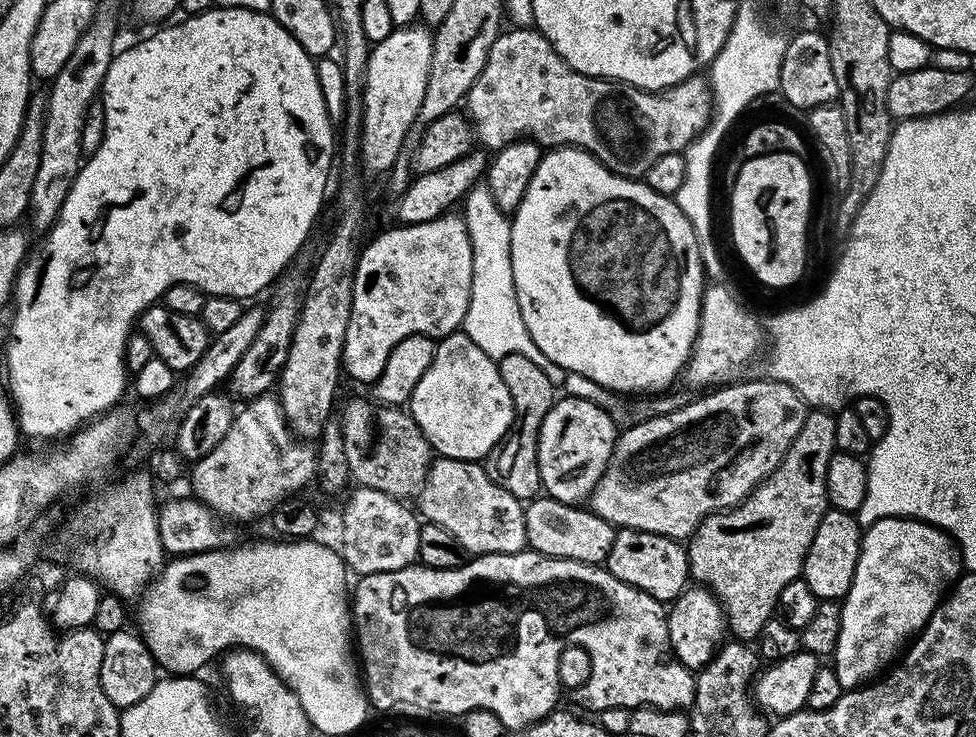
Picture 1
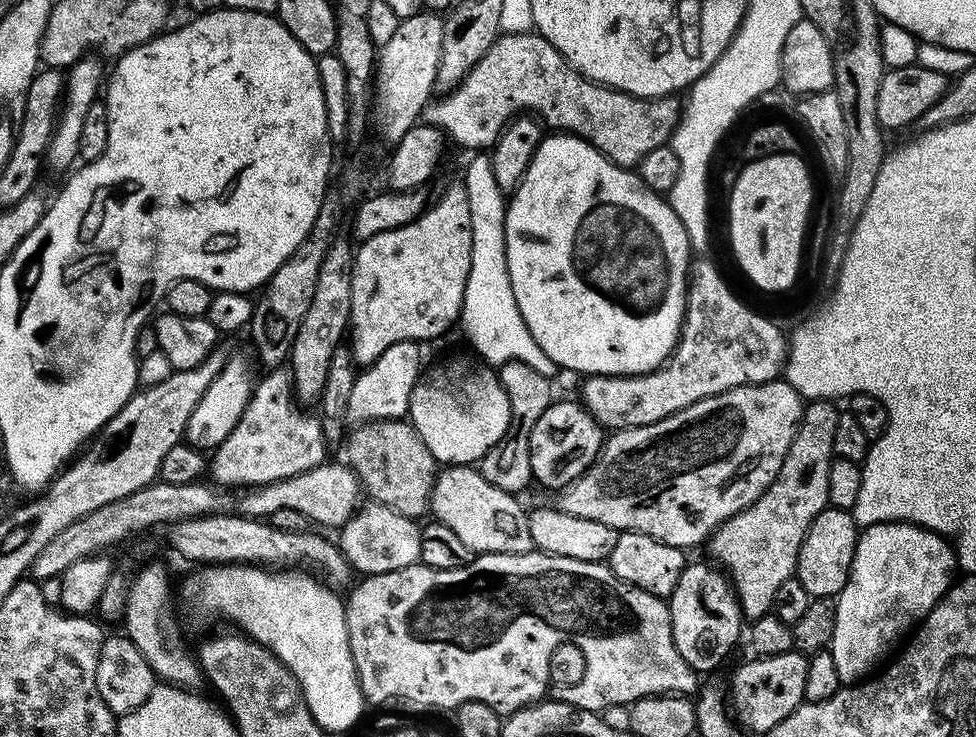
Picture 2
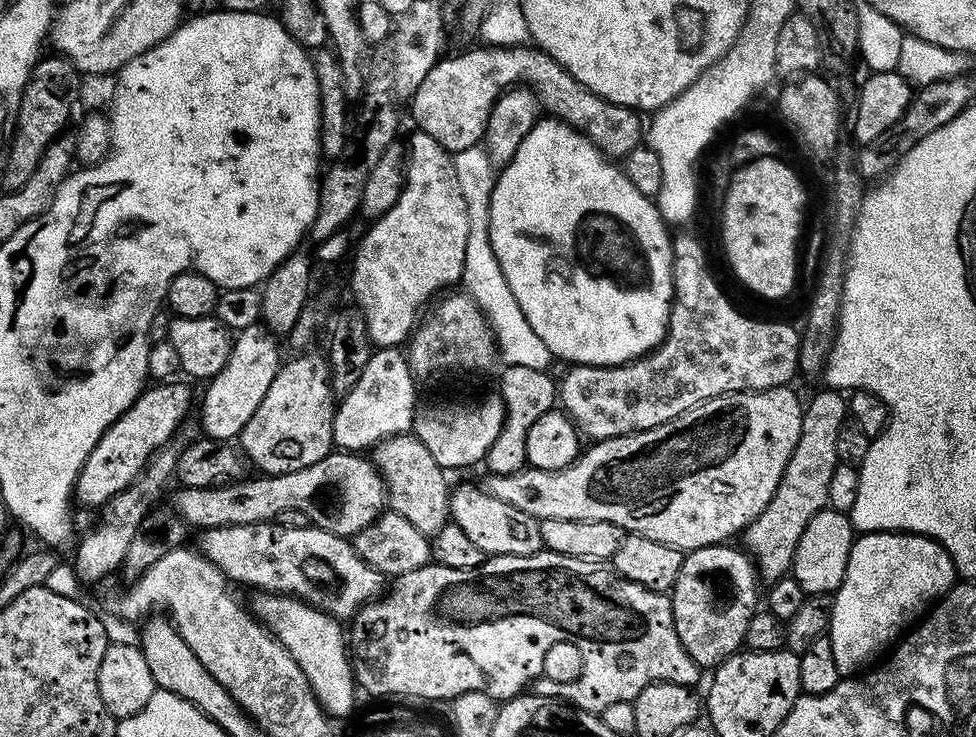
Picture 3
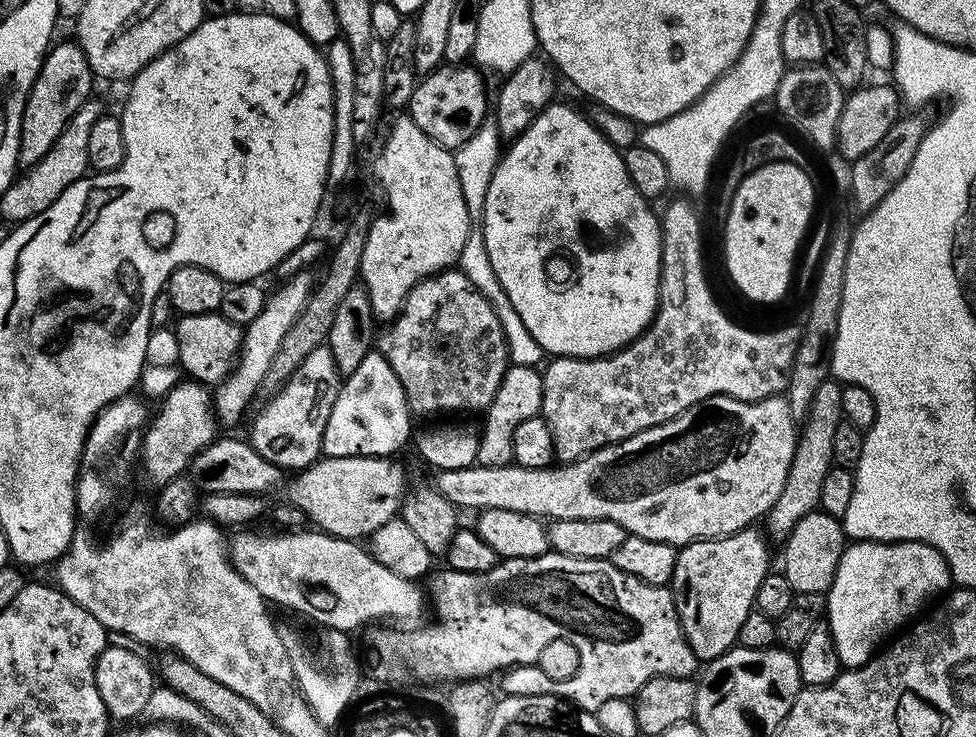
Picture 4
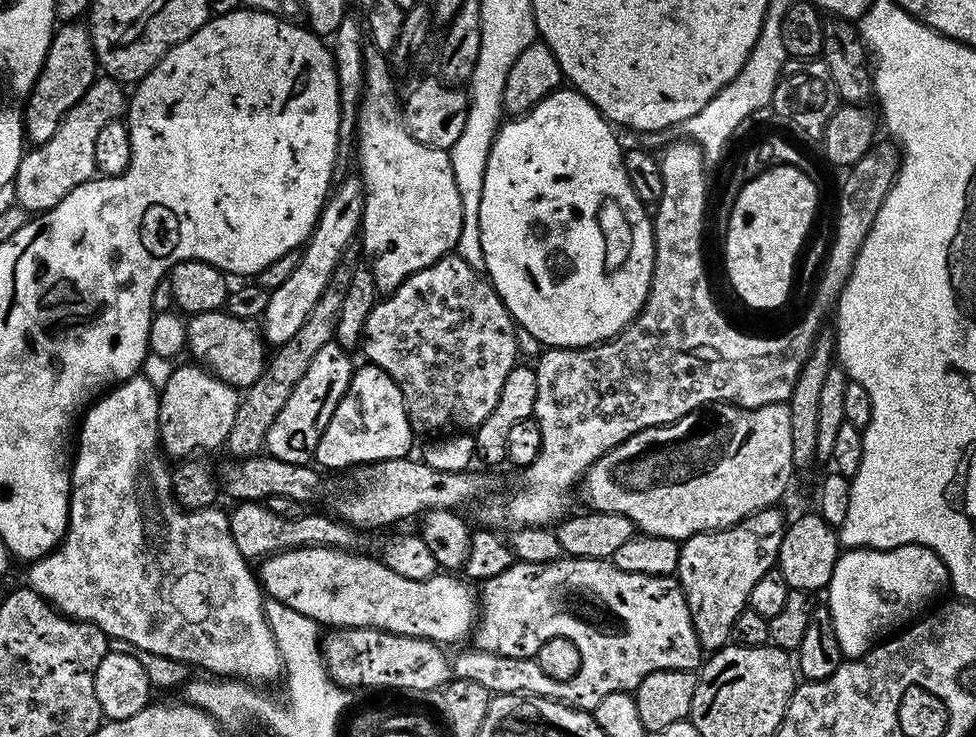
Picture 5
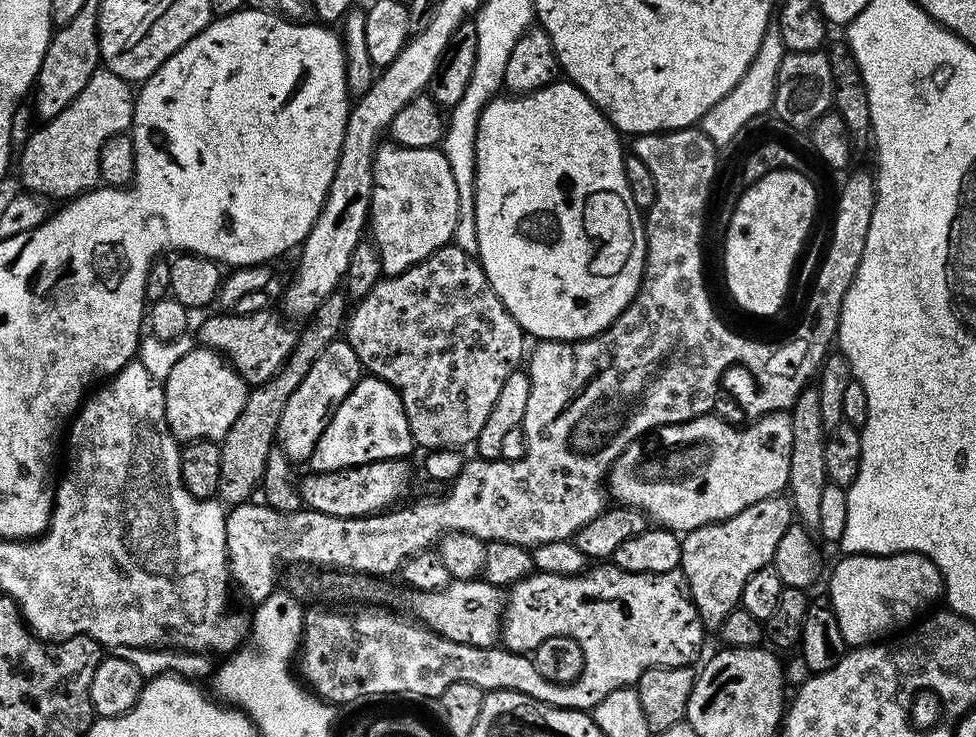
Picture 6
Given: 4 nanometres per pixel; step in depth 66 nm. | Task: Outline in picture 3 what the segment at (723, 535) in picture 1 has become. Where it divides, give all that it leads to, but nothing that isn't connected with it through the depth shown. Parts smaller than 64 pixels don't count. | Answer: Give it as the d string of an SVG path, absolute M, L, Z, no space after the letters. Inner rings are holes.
M823 390L816 392L809 400L806 400L804 421L802 422L802 434L794 446L794 454L790 454L790 462L786 462L786 470L780 479L778 490L774 498L756 518L750 522L742 533L743 547L750 553L756 571L765 581L779 580L791 569L792 559L795 556L795 547L806 530L807 523L814 518L816 512L828 508L828 495L830 494L830 474L834 474L838 463L836 458L836 443L838 442L838 430L846 422L848 405L845 397L836 390Z

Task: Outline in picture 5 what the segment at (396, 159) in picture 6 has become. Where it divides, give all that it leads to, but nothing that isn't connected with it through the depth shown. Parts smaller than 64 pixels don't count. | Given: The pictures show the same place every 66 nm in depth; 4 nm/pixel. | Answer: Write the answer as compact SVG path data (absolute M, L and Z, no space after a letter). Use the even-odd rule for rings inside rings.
M368 42L363 45L364 50L364 99L360 101L360 111L356 127L354 129L355 136L359 143L356 146L356 156L360 159L360 169L358 175L364 181L364 217L360 220L360 230L358 233L359 243L364 243L364 252L366 263L374 274L374 282L377 289L381 293L387 294L393 292L406 278L410 278L410 274L414 274L418 270L422 270L426 266L430 266L434 262L438 262L443 256L449 255L455 249L458 238L462 234L462 198L458 198L458 182L454 182L454 170L450 166L450 158L448 152L442 148L431 148L422 142L418 142L406 130L402 119L402 108L396 104L396 84L392 81L394 77L394 69L390 63L389 57L380 49L376 48L372 43Z

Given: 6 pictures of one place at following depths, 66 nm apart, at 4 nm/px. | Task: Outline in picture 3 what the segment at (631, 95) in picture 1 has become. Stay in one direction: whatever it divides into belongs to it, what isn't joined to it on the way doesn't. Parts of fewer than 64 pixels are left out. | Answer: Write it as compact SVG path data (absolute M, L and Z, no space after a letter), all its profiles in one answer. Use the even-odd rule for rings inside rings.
M479 46L480 48L472 48L469 52L464 52L461 56L452 56L447 60L447 58L441 58L437 60L436 65L433 66L423 83L419 88L415 89L413 93L412 100L412 116L416 119L416 128L419 131L424 132L430 138L434 138L440 143L445 150L453 154L466 150L467 148L477 147L485 139L488 130L488 120L491 118L492 108L495 107L496 101L508 91L509 88L513 86L527 86L535 92L539 98L542 105L543 111L545 113L551 114L555 119L563 120L564 123L571 125L572 128L577 128L580 132L588 136L594 143L596 143L597 148L601 152L607 154L612 158L623 158L628 155L628 153L633 152L634 149L641 147L642 144L642 134L640 138L640 119L642 119L641 113L635 108L627 108L621 104L611 104L606 98L602 98L598 94L594 94L586 86L582 86L582 82L575 80L570 73L560 65L559 62L554 59L550 53L544 51L543 48L539 46L517 46L515 48L497 48L495 46Z

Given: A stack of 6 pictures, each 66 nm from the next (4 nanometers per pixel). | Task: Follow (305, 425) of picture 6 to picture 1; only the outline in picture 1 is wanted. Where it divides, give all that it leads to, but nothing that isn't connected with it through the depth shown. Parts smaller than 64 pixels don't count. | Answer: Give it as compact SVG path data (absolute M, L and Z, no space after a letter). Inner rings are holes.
M265 394L262 396L256 397L255 400L247 401L243 405L244 408L235 413L232 418L232 424L229 426L229 430L227 430L225 437L222 438L220 442L216 446L214 446L214 450L210 450L210 454L206 454L200 460L195 461L191 465L192 468L192 488L194 491L195 499L199 500L201 504L204 504L205 507L210 509L211 512L215 512L217 516L223 518L225 521L228 520L256 520L259 516L267 517L269 513L271 513L272 509L276 507L277 504L280 503L281 500L289 499L293 494L299 493L296 492L299 488L304 487L306 484L310 483L311 480L314 480L316 476L316 454L317 449L313 447L311 443L305 442L295 436L293 436L290 429L288 429L288 423L286 422L286 418L282 414L282 410L280 409L279 399L275 395Z

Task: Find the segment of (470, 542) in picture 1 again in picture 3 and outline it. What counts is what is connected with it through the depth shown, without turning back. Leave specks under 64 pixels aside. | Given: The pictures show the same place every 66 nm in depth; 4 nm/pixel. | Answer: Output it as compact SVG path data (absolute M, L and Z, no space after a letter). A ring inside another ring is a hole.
M464 484L461 488L453 487L448 498L448 511L451 523L462 528L466 538L478 546L488 556L529 556L541 551L540 525L530 514L514 510L510 502L494 498L483 487Z

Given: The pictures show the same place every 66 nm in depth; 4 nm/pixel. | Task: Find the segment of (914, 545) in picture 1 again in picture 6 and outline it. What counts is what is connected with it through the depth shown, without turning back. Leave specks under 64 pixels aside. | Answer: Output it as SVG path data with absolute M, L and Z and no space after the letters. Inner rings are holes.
M893 552L890 556L848 554L840 559L844 560L837 562L836 569L832 572L832 581L828 584L826 596L832 602L832 609L838 618L838 626L842 626L842 638L845 645L871 646L883 641L885 638L907 629L917 617L929 611L927 608L936 599L941 599L944 579L940 577L938 566L934 566L934 562L920 552Z

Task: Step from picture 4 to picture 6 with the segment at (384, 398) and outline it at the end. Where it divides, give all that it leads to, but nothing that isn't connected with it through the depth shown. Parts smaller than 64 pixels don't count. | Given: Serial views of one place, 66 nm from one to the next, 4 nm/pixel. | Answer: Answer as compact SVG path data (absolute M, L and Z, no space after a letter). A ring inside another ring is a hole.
M368 374L359 380L354 390L350 390L350 394L346 394L346 398L336 407L307 463L312 472L333 472L369 464L372 460L408 458L411 457L412 448L414 441L400 395L385 380Z

